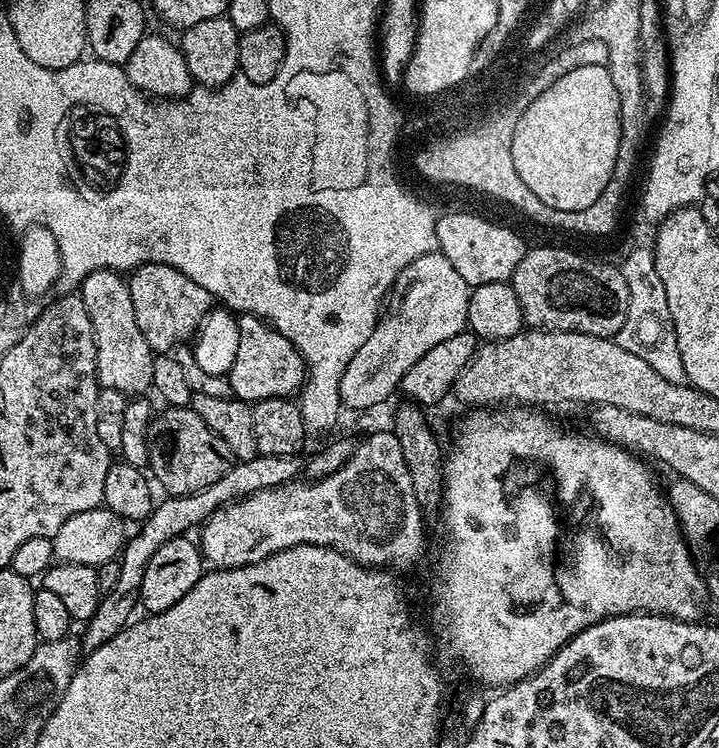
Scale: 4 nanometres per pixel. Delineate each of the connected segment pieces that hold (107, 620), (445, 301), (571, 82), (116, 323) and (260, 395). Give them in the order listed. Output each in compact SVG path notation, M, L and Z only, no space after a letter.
M257 455L249 460L242 460L233 463L230 470L226 470L226 474L222 474L222 478L218 478L218 482L214 482L211 486L206 486L197 492L191 492L185 496L168 496L164 501L157 503L153 507L152 512L139 525L140 528L136 533L127 537L126 543L118 557L120 561L120 573L118 574L118 586L114 586L114 590L103 593L100 597L100 608L92 615L91 620L83 625L84 640L82 639L82 648L85 653L98 650L98 646L102 646L106 642L110 642L110 638L114 638L114 634L118 634L122 629L128 627L133 619L134 613L137 611L140 602L140 587L142 586L142 574L146 574L146 562L150 562L150 558L154 558L154 550L158 550L158 546L166 546L166 542L170 542L170 538L178 538L185 535L192 527L193 530L199 529L204 521L208 519L217 509L231 503L243 496L257 492L258 490L268 490L270 488L280 488L283 484L291 483L297 479L299 472L303 473L306 468L306 460L303 455L298 456L261 456Z
M438 250L416 258L400 272L385 310L366 343L347 364L339 382L341 405L366 410L395 395L401 379L423 354L465 331L471 287Z
M580 68L572 76L564 76L560 84L542 90L526 106L525 113L514 127L513 162L518 175L535 197L557 210L586 210L598 202L606 182L610 182L619 147L616 145L616 92L608 84L608 76L600 68Z
M99 268L90 273L80 284L79 295L84 297L84 305L92 319L94 330L94 346L96 347L96 379L101 389L117 388L128 394L144 394L152 388L152 347L142 338L142 330L138 330L138 322L134 318L134 298L130 298L128 281L121 273L112 272L108 268Z
M241 315L239 323L241 337L238 354L235 355L233 368L227 374L232 395L238 400L249 402L275 396L295 397L306 379L306 365L299 350L281 332L276 331L271 323L258 316Z

